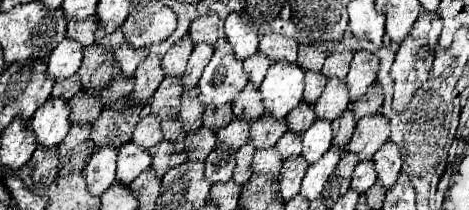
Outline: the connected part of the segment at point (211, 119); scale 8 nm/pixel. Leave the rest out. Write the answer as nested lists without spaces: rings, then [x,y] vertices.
[[[231,102],[223,104],[219,108],[207,108],[203,114],[203,126],[209,126],[213,130],[219,130],[221,126],[225,126],[229,120],[233,118],[233,110],[231,110]]]

